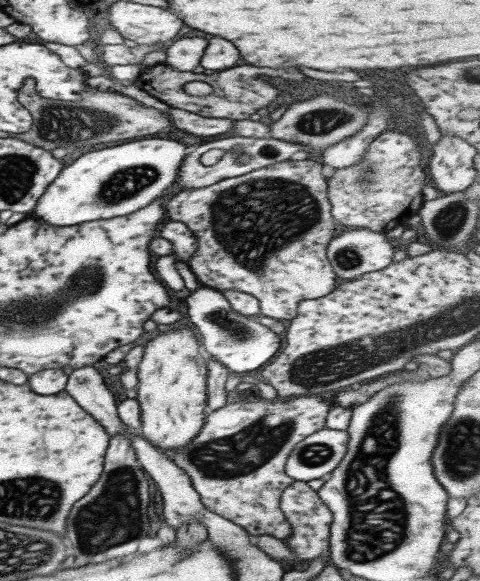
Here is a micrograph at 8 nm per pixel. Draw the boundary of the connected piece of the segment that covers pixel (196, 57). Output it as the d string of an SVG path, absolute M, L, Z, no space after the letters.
M181 38L164 48L165 65L169 65L173 70L179 72L189 72L199 65L203 48L205 48L203 38Z

